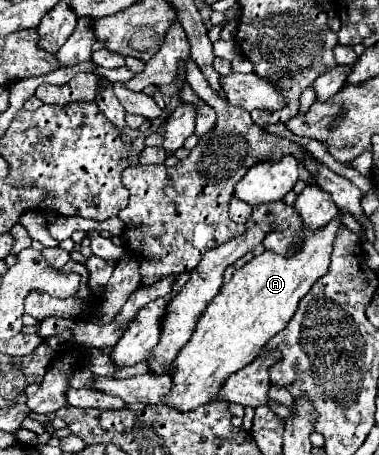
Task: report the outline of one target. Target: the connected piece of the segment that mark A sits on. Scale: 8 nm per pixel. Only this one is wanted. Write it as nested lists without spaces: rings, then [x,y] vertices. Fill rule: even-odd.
[[[339,216],[317,230],[301,228],[303,236],[295,236],[297,246],[293,254],[281,256],[265,250],[261,256],[255,256],[237,270],[229,284],[223,284],[221,292],[207,304],[191,340],[175,358],[175,374],[171,376],[173,388],[165,398],[167,406],[175,406],[177,410],[205,406],[215,400],[217,388],[221,388],[225,378],[257,358],[269,338],[287,326],[299,300],[327,272],[331,246],[339,228],[343,228]]]

